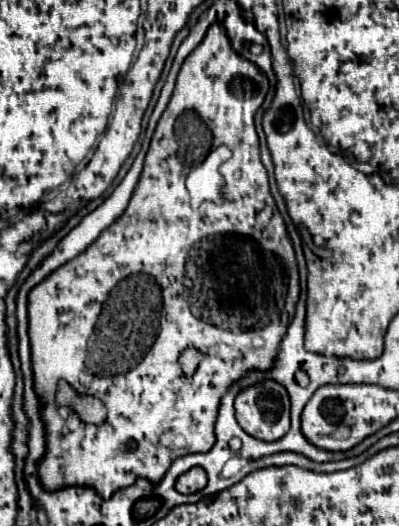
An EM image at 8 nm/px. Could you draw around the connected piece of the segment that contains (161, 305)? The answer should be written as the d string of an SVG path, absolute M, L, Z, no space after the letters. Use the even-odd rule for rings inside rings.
M213 23L207 29L205 39L189 53L179 71L173 97L157 123L141 179L131 195L127 211L111 227L107 227L99 239L85 249L85 253L55 269L45 277L45 281L29 291L27 313L31 319L29 341L33 385L41 403L40 416L45 423L47 443L47 451L39 461L37 471L45 491L93 487L97 495L107 501L115 491L133 485L139 477L157 485L175 459L189 453L207 453L215 445L219 403L229 391L231 383L243 377L247 371L273 369L279 345L287 331L287 327L275 323L281 323L283 315L285 319L293 317L301 287L295 251L279 211L273 209L269 225L263 231L255 229L257 213L263 211L263 207L273 199L267 171L259 157L259 137L253 123L257 109L265 101L267 89L267 75L231 47L221 23ZM219 145L229 145L233 151L233 157L221 165L221 175L227 183L227 201L223 205L205 203L201 209L193 211L189 205L186 178L191 169L197 167L207 153ZM183 285L189 305L183 297ZM189 307L195 317L213 325L195 319ZM215 325L223 329L231 327L233 333L215 329ZM57 343L67 343L67 351L61 351L61 359L57 355ZM187 347L205 351L205 359L193 373L191 381L185 379L179 367L179 357ZM59 379L67 379L67 383L81 395L99 397L107 407L105 423L83 423L68 406L57 405Z

